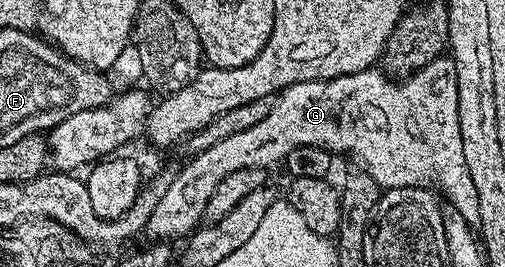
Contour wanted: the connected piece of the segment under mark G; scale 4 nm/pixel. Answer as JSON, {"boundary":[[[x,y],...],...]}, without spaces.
{"boundary":[[[443,54],[401,80],[373,66],[364,72],[329,80],[307,80],[285,88],[271,101],[262,122],[257,122],[238,134],[222,138],[209,149],[195,153],[191,157],[192,161],[176,172],[174,182],[170,182],[170,190],[166,190],[162,198],[158,198],[158,206],[154,206],[154,214],[150,214],[146,229],[146,236],[149,236],[147,239],[152,242],[172,242],[175,236],[184,238],[197,231],[198,225],[204,220],[210,194],[214,194],[218,182],[222,182],[226,174],[247,168],[271,169],[271,164],[279,165],[290,154],[290,150],[298,150],[298,146],[348,148],[350,158],[366,174],[370,174],[370,178],[374,178],[381,189],[431,186],[442,194],[444,191],[448,198],[447,203],[456,208],[462,218],[466,218],[471,228],[476,230],[480,227],[478,190],[474,190],[474,181],[470,179],[470,169],[466,166],[462,151],[462,126],[458,126],[458,78],[451,55]]]}

